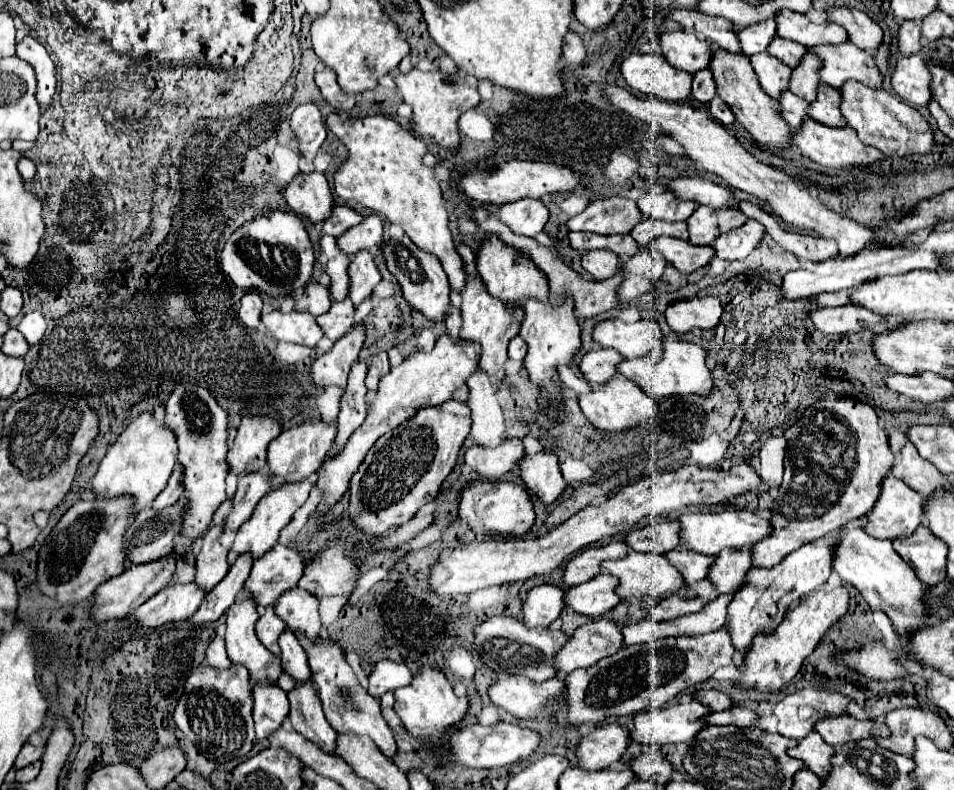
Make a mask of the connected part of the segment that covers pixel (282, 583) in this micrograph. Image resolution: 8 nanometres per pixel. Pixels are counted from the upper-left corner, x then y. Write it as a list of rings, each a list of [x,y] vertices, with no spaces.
[[[276,543],[266,555],[254,561],[246,589],[258,605],[272,605],[282,591],[290,591],[298,585],[304,573],[302,553],[294,547]]]

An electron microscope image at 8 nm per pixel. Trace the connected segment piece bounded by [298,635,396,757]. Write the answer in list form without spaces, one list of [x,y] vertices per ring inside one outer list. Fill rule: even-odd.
[[[298,635],[298,641],[308,655],[308,665],[312,669],[312,681],[318,685],[318,695],[320,695],[324,715],[330,721],[330,725],[338,733],[354,733],[354,735],[370,737],[386,757],[392,757],[396,753],[396,743],[394,743],[388,723],[384,721],[380,713],[380,703],[378,699],[368,695],[368,691],[358,683],[352,667],[344,659],[342,649],[336,643],[324,643],[322,639],[320,643],[310,643],[308,639]]]

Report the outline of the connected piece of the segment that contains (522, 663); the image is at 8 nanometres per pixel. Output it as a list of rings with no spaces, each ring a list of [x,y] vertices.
[[[506,615],[490,617],[474,627],[474,649],[484,665],[496,673],[520,673],[534,681],[556,677],[552,657],[566,643],[566,639],[568,637],[562,631],[550,631],[548,627],[528,629],[522,621]]]

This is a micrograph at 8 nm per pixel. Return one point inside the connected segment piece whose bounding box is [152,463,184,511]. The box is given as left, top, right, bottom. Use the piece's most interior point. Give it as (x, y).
(172, 491)

